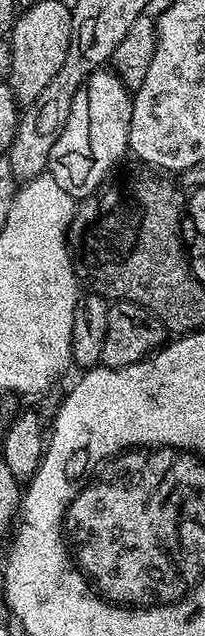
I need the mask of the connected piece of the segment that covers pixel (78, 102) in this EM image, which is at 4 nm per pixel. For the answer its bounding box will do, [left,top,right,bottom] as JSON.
[46,70,133,201]

